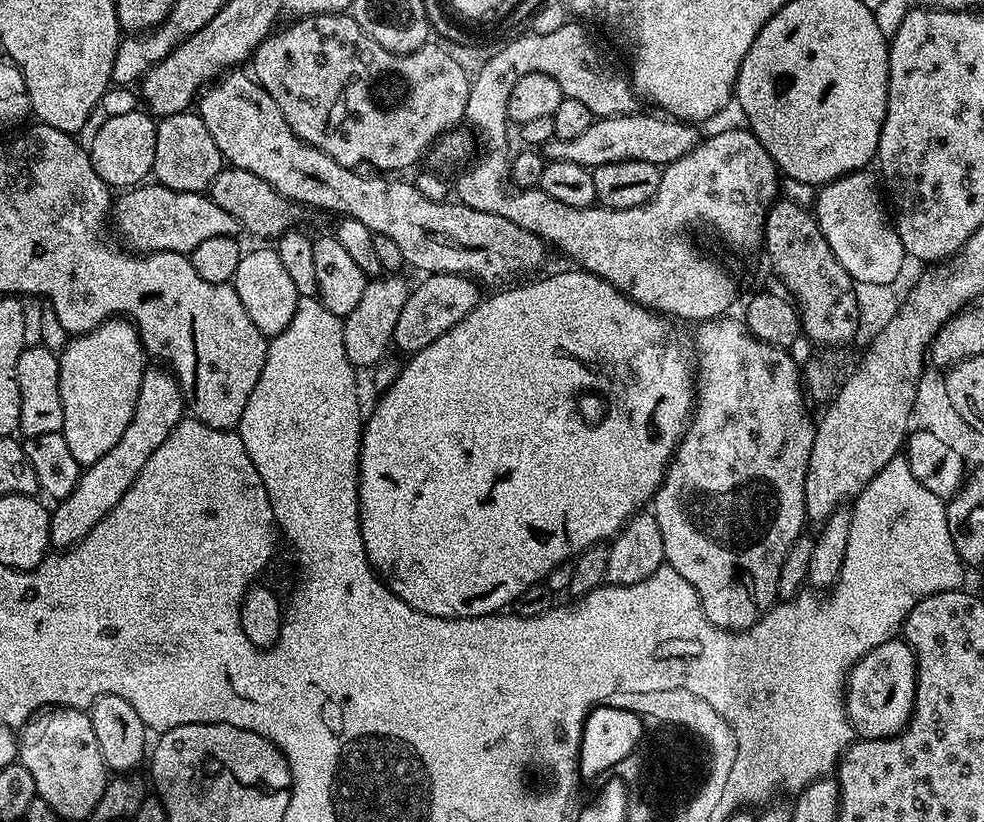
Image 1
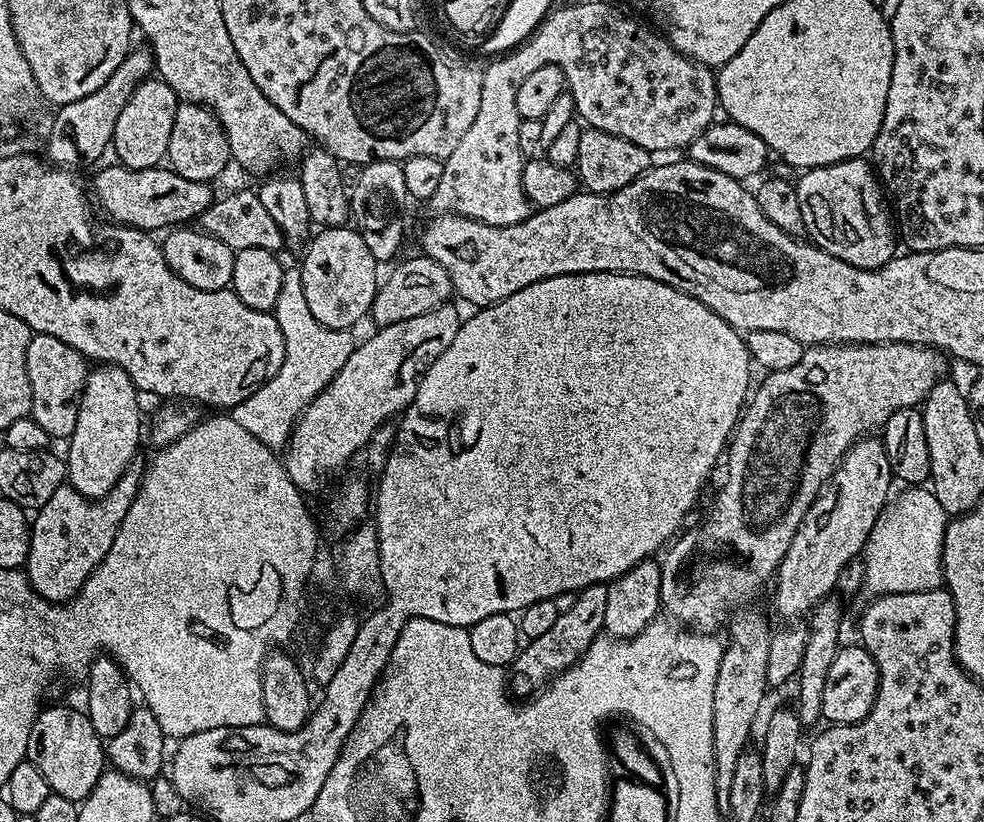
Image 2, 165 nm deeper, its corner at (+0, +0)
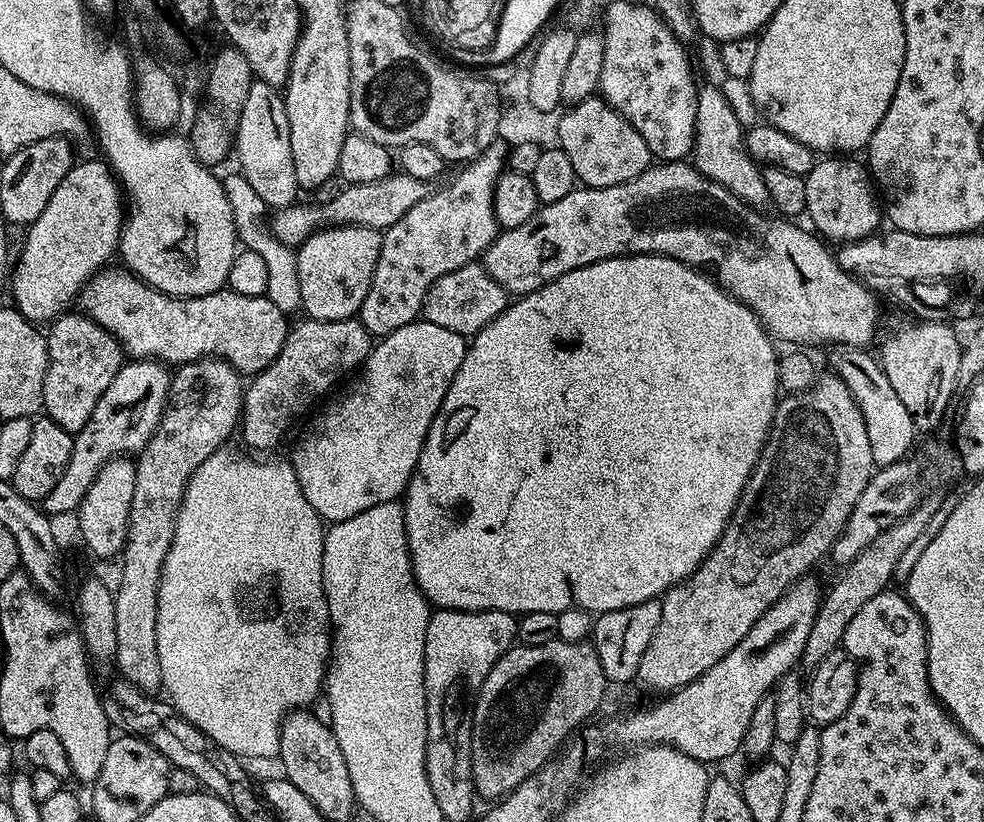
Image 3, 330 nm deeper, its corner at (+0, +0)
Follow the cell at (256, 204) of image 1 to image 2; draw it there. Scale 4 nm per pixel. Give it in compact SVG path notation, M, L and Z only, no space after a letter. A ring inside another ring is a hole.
M112 162L109 168L102 169L93 178L92 184L90 180L91 195L98 208L100 203L99 211L104 211L109 221L131 228L143 228L149 234L155 233L155 228L167 229L169 226L184 226L199 221L204 211L212 205L212 187L206 180L194 182L190 178L182 178L182 174L173 172L168 166L130 169L119 162Z

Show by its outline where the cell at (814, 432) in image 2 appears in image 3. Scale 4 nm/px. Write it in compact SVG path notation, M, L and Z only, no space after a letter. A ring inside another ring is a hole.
M836 374L829 375L821 375L805 392L785 395L777 403L768 440L720 541L688 579L669 588L660 600L662 622L658 622L658 630L654 630L654 638L650 638L650 646L646 646L636 671L636 680L642 687L660 692L656 694L671 694L706 674L714 662L726 658L750 634L750 626L782 598L790 585L809 575L812 567L831 553L833 542L844 531L862 490L870 482L874 465L860 406L846 382Z

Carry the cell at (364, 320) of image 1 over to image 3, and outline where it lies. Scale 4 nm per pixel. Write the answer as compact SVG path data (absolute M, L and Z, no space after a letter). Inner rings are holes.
M473 262L453 272L442 274L438 282L430 286L424 299L423 319L434 322L434 326L446 326L446 330L454 330L458 335L471 338L486 327L510 303L510 293L485 270L483 263Z

